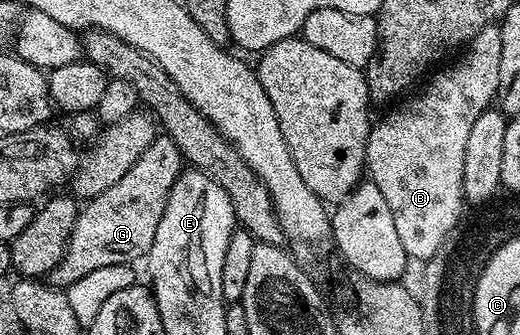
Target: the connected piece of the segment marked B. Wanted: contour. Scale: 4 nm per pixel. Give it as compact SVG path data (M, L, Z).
M490 26L479 30L479 34L475 34L475 38L464 51L449 62L454 64L446 63L438 67L424 81L425 89L418 96L397 102L402 104L394 103L392 105L394 108L378 124L376 121L370 127L365 155L367 176L383 193L383 199L391 209L391 218L395 221L395 230L403 241L403 250L411 259L430 260L443 246L444 240L458 231L457 223L461 220L461 211L467 208L463 194L463 154L467 154L467 137L471 134L475 118L479 118L479 114L486 112L496 101L499 86L499 57L502 51L500 27Z

